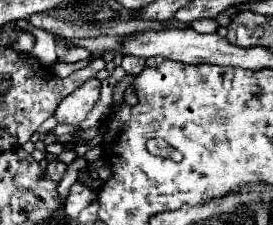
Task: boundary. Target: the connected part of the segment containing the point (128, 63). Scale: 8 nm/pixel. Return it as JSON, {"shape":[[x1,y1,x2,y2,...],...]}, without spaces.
{"shape":[[132,54,126,56,120,64,128,74,140,74,142,72,142,66,146,66,146,58,134,58]]}

